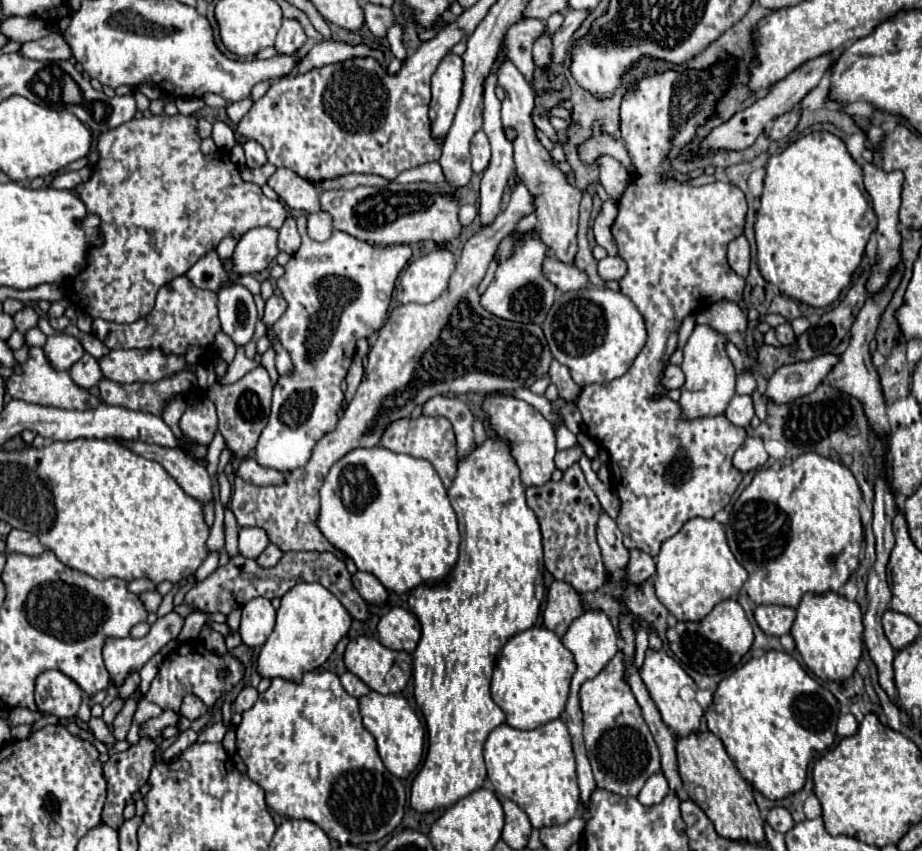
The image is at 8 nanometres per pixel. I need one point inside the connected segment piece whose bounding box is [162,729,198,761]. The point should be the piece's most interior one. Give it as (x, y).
(187, 737)

